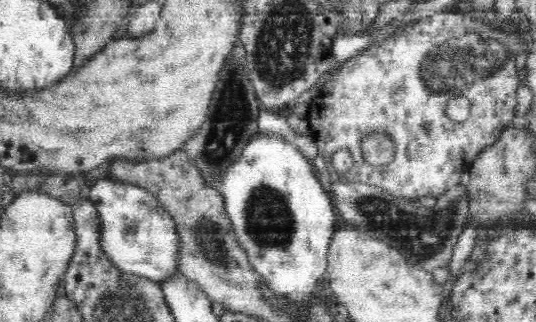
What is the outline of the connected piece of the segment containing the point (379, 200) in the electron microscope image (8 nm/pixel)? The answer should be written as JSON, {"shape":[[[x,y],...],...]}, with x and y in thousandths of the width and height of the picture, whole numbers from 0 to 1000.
{"shape":[[[619,565],[619,630],[634,658],[642,699],[743,773],[769,820],[806,842],[832,823],[843,801],[843,773],[871,705],[871,578],[836,584],[810,646],[793,646],[774,627],[737,615],[713,584],[672,565]]]}

